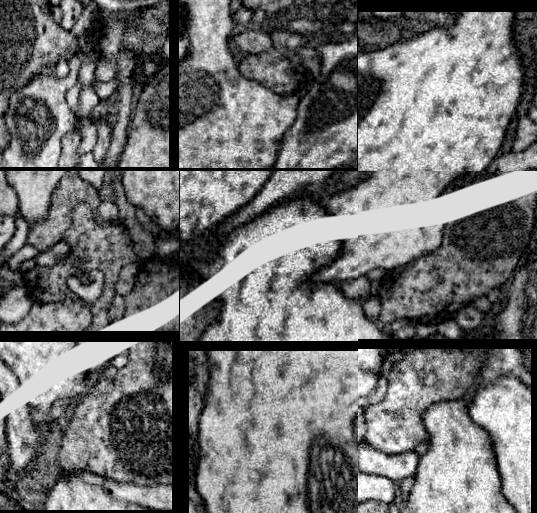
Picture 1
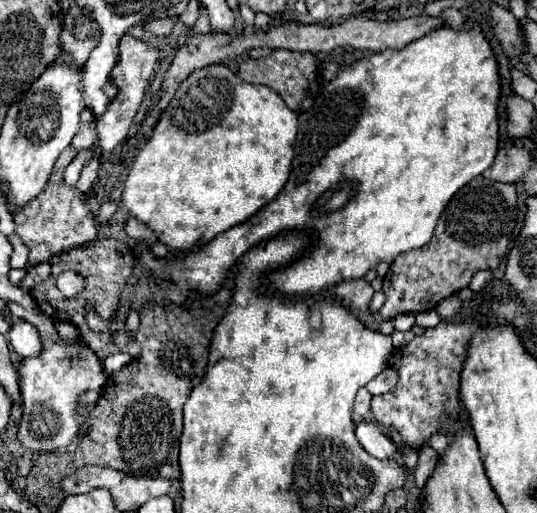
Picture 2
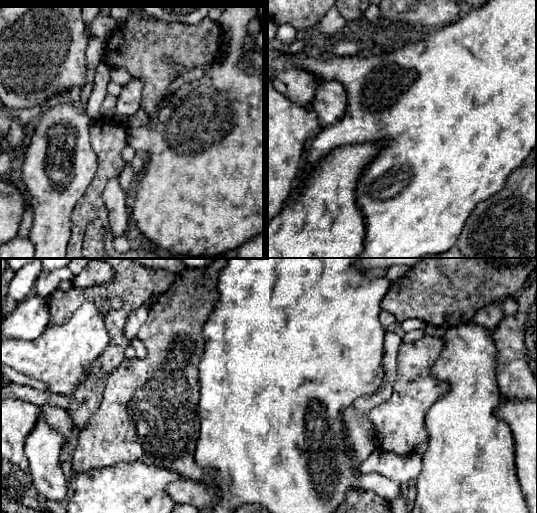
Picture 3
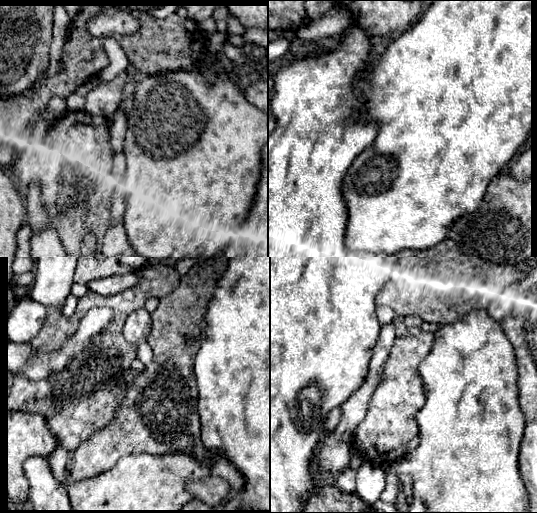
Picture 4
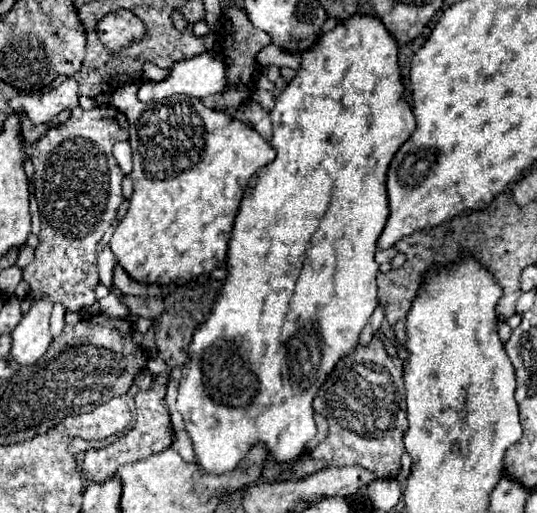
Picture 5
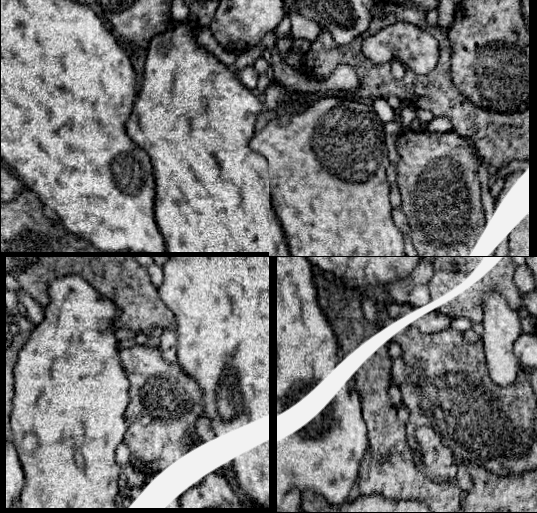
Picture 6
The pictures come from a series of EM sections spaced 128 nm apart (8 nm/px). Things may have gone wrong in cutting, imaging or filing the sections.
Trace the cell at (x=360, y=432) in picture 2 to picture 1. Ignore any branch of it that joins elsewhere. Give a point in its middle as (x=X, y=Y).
(x=396, y=467)

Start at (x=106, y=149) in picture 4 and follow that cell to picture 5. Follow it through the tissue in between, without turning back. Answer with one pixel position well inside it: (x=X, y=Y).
(x=76, y=180)

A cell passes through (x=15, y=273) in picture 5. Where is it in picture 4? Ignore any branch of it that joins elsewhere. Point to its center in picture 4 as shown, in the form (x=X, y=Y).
(x=24, y=263)

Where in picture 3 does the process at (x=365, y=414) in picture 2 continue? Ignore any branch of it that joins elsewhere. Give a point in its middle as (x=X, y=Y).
(x=362, y=435)

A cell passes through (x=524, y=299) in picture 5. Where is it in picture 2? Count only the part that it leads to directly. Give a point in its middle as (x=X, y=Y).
(x=449, y=306)

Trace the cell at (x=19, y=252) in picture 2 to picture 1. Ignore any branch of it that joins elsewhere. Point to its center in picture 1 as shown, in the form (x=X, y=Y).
(x=27, y=252)

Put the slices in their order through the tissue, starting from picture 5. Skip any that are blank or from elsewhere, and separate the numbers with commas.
5, 6, 4, 3, 1, 2

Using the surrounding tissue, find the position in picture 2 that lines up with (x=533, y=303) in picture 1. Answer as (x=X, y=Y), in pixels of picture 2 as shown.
(x=522, y=293)

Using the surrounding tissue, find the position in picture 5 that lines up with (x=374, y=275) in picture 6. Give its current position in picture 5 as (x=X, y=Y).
(x=156, y=265)

